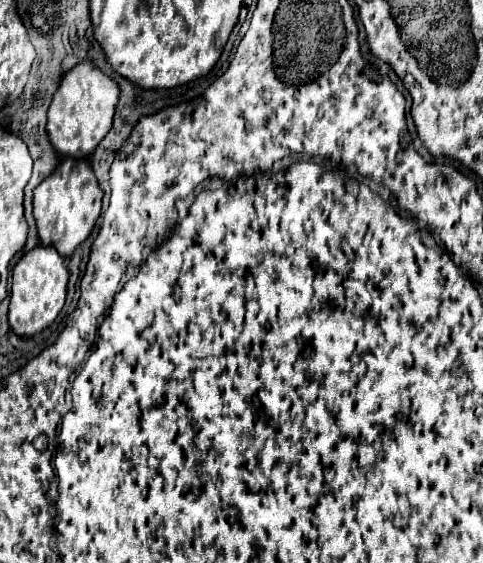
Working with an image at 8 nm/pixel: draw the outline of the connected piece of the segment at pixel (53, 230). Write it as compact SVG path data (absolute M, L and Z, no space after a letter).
M66 157L50 177L34 189L34 219L42 245L52 245L62 257L70 257L74 249L90 235L102 207L102 189L98 179L84 159Z

